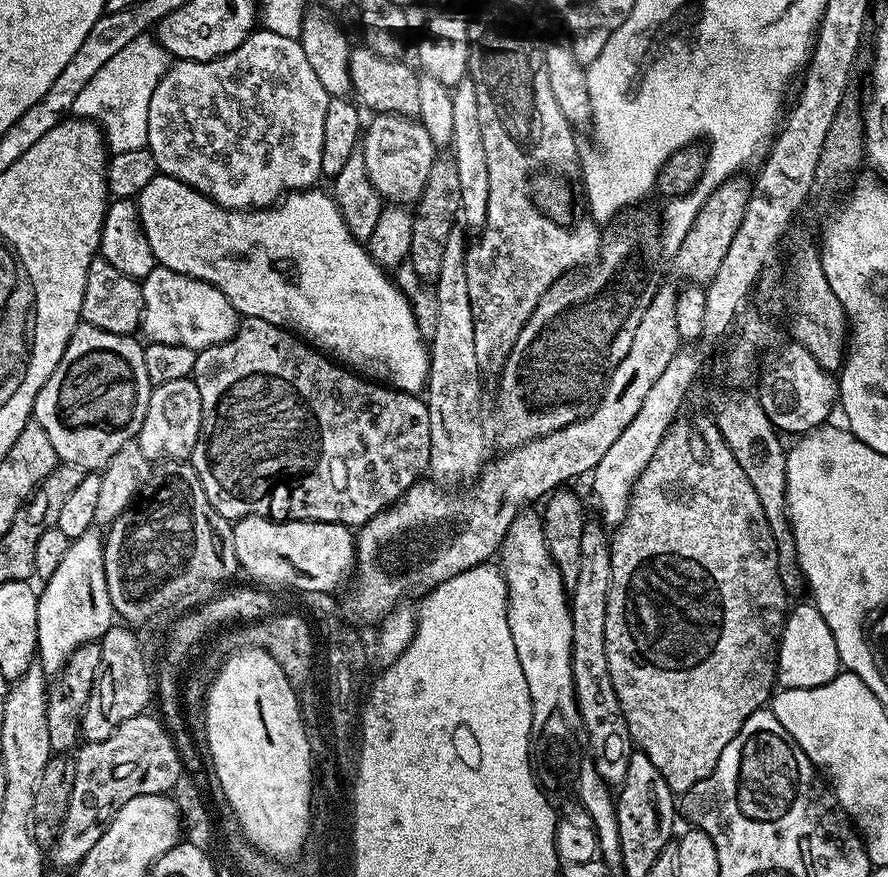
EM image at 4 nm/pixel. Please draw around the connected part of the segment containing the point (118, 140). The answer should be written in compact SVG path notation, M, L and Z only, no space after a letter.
M147 35L138 36L130 46L122 46L86 87L74 98L71 110L73 117L81 120L94 120L104 133L104 143L109 153L138 150L148 147L148 119L150 118L150 98L154 98L154 90L163 78L165 69L148 68Z

